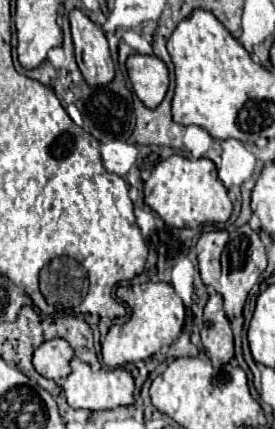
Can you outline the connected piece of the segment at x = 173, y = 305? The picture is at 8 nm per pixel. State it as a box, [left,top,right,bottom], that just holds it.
[102,282,186,368]

